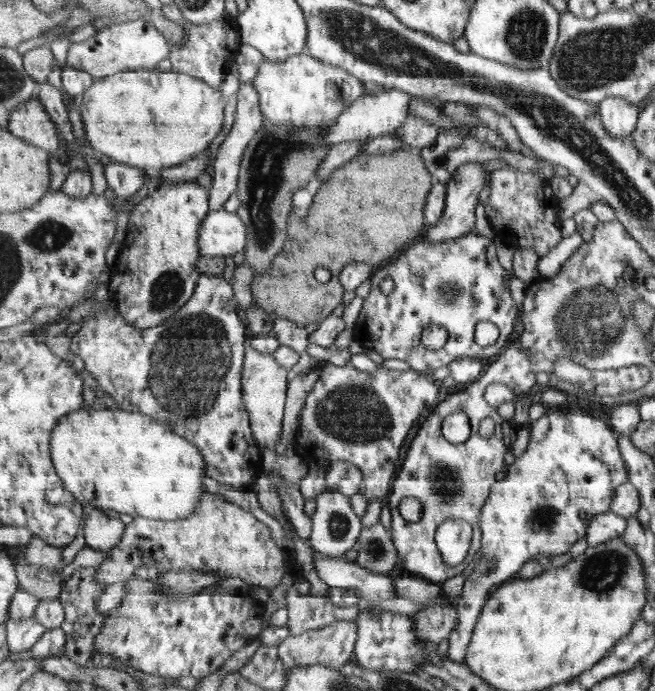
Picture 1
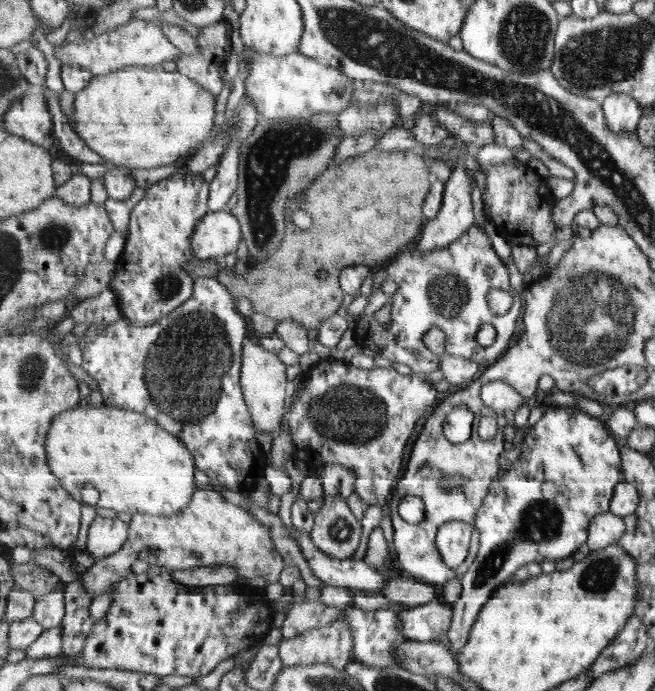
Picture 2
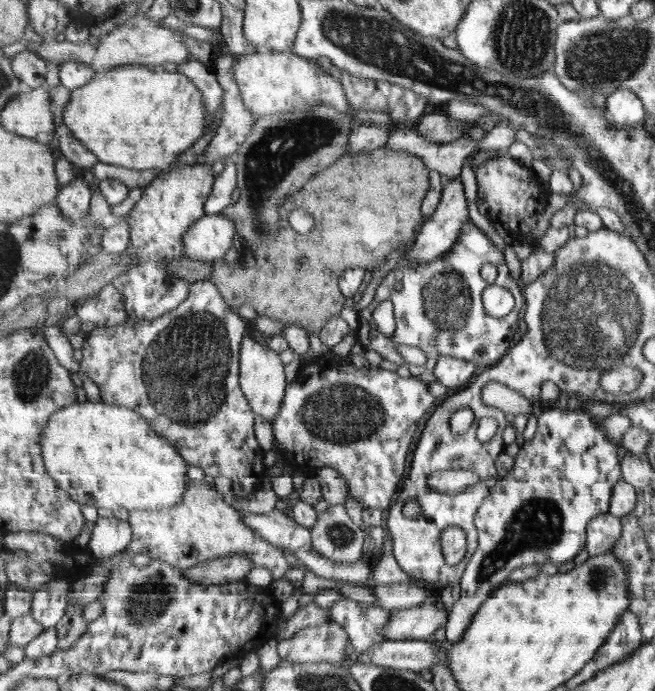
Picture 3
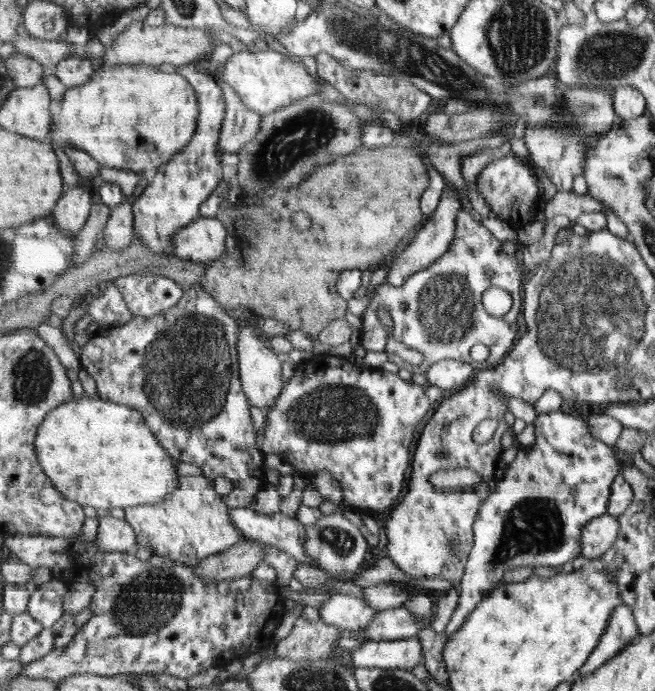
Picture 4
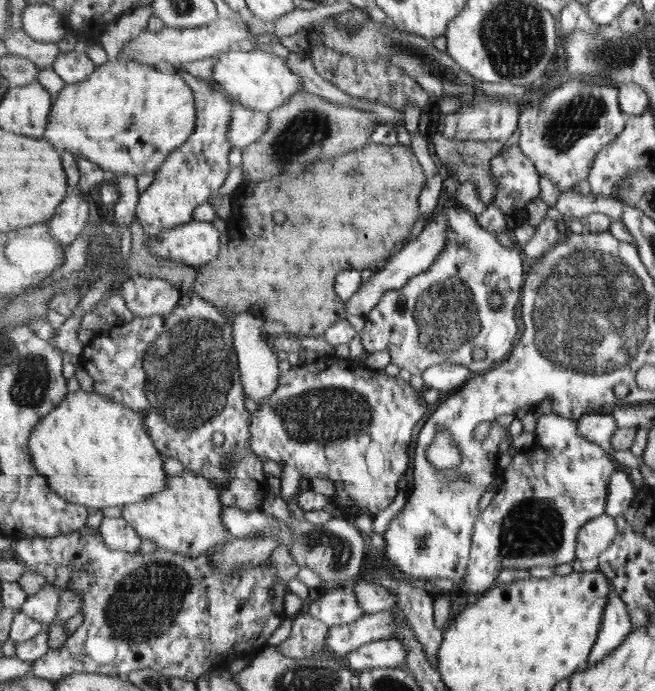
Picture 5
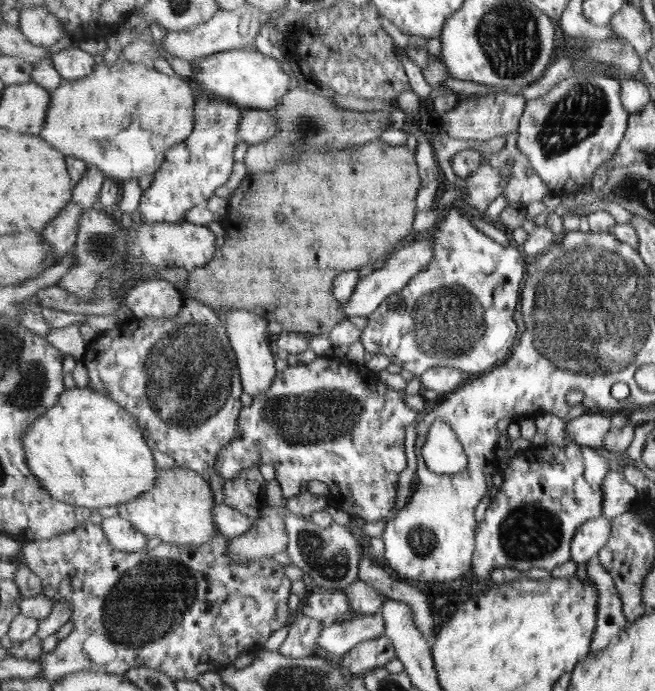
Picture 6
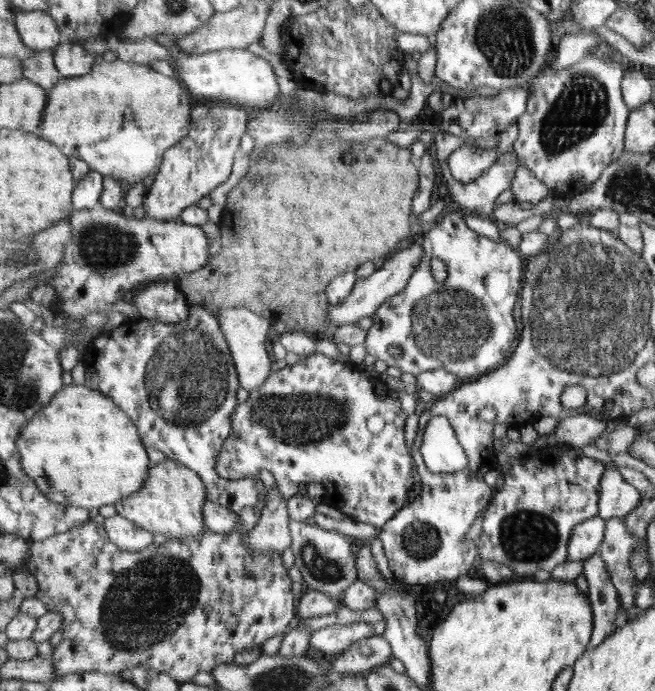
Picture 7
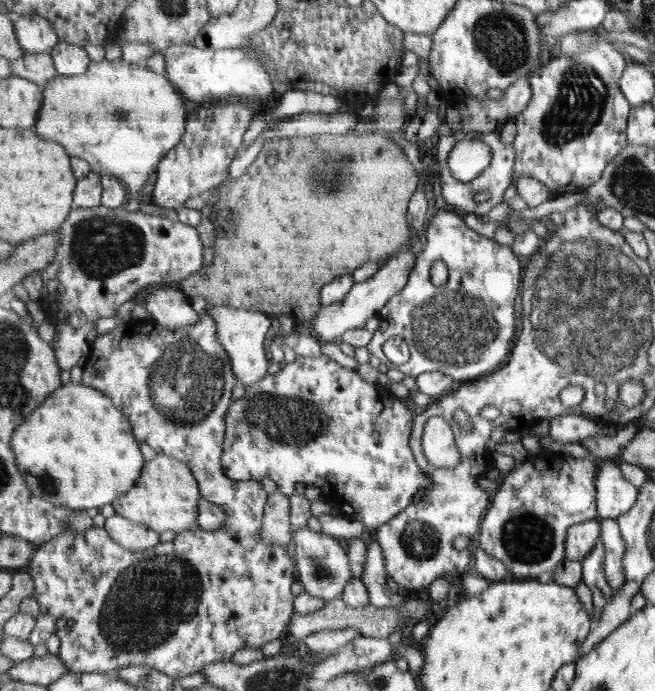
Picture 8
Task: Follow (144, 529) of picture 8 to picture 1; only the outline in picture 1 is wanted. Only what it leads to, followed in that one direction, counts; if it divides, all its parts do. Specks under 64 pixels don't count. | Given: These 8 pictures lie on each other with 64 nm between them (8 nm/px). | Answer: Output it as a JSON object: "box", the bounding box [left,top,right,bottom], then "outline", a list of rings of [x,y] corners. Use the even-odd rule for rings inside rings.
{"box":[84,510,127,553],"outline":[[[94,510],[84,518],[85,542],[93,550],[110,553],[123,541],[127,525],[118,518],[107,516],[104,510]]]}

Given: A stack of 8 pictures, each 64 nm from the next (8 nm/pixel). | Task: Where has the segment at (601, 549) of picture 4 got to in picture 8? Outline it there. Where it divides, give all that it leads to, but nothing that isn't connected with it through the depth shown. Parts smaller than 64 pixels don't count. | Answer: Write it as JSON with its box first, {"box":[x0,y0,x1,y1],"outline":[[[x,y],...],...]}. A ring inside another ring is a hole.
{"box":[566,520,602,562],"outline":[[[590,520],[576,524],[570,528],[567,536],[566,558],[583,562],[583,559],[595,549],[597,541],[602,537],[601,522]]]}

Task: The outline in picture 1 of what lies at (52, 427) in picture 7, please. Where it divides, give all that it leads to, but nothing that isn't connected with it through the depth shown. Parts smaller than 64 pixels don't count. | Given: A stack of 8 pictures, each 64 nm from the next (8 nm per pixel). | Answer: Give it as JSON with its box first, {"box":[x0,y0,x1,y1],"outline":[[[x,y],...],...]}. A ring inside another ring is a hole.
{"box":[51,407,207,521],"outline":[[[104,407],[101,410],[79,409],[63,416],[55,432],[51,433],[51,458],[67,489],[84,504],[89,502],[103,510],[115,510],[133,517],[141,515],[160,521],[187,518],[198,510],[199,499],[205,493],[201,484],[201,478],[207,476],[203,452],[191,444],[191,440],[179,436],[167,425],[140,412]],[[91,484],[94,486],[93,498],[88,501],[83,490]]]}

